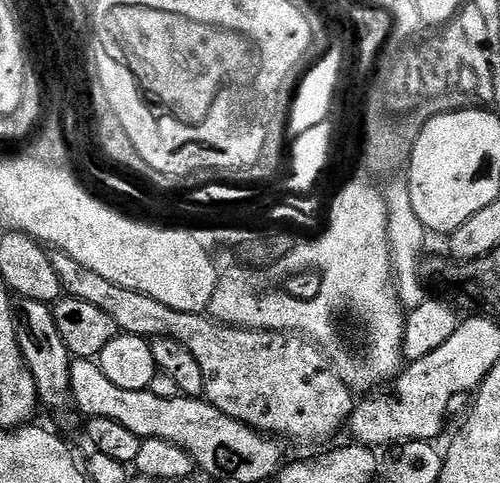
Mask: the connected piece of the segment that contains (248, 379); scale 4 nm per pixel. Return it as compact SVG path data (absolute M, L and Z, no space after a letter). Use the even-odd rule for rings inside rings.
M52 249L50 251L51 263L53 264L53 272L59 281L60 291L66 297L76 298L77 300L85 300L85 304L94 304L96 308L101 308L101 312L105 312L105 316L113 319L113 324L117 324L117 328L124 334L136 334L148 340L158 338L172 338L177 340L177 344L181 344L186 350L193 354L193 360L197 360L197 365L201 367L201 376L205 380L205 388L203 389L203 398L213 403L221 412L225 412L225 416L229 416L233 420L237 420L241 424L245 424L251 430L260 434L274 436L280 440L288 440L292 438L295 442L323 442L330 434L335 434L339 430L339 425L346 423L350 419L351 414L355 411L356 399L353 397L351 388L344 382L342 376L336 372L332 366L330 358L324 351L319 349L318 341L312 340L302 333L292 332L290 330L246 330L240 326L225 326L222 322L216 322L214 318L206 313L194 314L193 312L177 312L173 308L169 308L165 304L161 304L161 300L153 300L153 296L145 296L133 292L133 288L121 288L121 284L113 284L109 280L97 276L97 272L85 268L85 264L77 264L77 260L73 260L73 256L69 256L63 250Z

